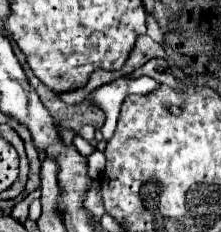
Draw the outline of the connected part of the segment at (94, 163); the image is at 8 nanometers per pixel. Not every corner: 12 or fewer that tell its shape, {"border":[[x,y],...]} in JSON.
{"border":[[105,155],[87,158],[88,175],[98,179],[106,165]]}

